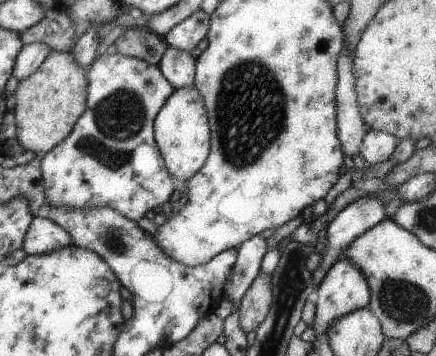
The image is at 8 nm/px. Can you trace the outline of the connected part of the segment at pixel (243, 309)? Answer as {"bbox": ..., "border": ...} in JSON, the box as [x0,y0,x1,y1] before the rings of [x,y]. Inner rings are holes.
{"bbox":[237,273,271,332],"border":[[[259,273],[244,292],[238,306],[237,322],[242,332],[254,331],[266,317],[271,297],[271,276]]]}

